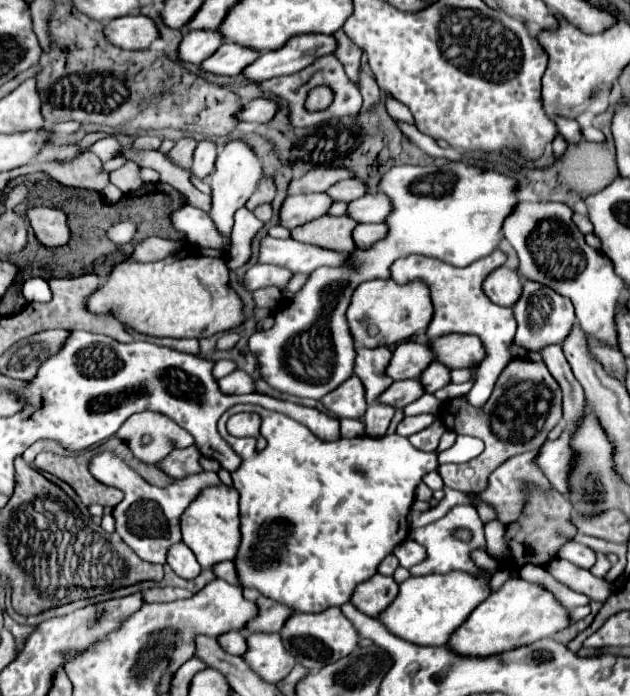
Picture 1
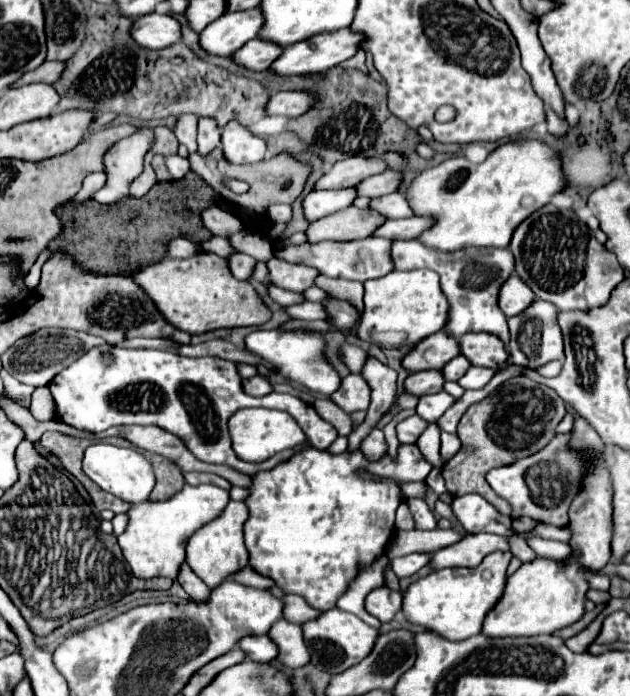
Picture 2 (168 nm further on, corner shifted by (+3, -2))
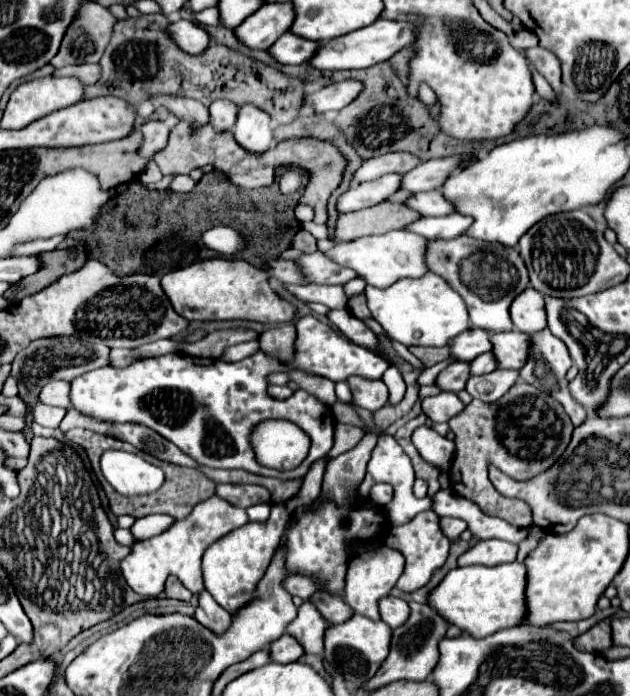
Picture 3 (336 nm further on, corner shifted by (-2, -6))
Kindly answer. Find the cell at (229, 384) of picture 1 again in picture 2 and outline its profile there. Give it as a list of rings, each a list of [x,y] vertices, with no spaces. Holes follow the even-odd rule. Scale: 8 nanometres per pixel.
[[[253,376],[251,380],[243,380],[243,388],[251,396],[265,396],[265,394],[273,392],[271,382],[267,382],[263,376]]]

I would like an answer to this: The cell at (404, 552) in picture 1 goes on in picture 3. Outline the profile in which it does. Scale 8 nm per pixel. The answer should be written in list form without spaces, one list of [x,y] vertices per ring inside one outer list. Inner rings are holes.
[[[428,510],[428,512],[420,512],[416,518],[412,518],[412,522],[404,524],[404,526],[398,526],[398,528],[392,528],[388,538],[386,538],[386,544],[398,552],[404,554],[406,558],[406,566],[404,566],[404,574],[398,578],[398,588],[400,590],[406,590],[406,592],[412,592],[412,590],[418,590],[422,588],[432,572],[436,568],[440,568],[448,556],[448,538],[442,534],[442,528],[440,528],[440,518],[434,510]]]

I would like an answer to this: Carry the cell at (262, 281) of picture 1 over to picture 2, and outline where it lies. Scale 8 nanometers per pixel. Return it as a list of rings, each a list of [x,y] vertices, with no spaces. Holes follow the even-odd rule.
[[[273,256],[267,262],[267,268],[269,268],[269,278],[271,278],[273,286],[293,290],[293,292],[305,292],[307,288],[311,288],[315,284],[315,278],[319,276],[319,270],[315,270],[311,266],[291,264],[277,256]]]

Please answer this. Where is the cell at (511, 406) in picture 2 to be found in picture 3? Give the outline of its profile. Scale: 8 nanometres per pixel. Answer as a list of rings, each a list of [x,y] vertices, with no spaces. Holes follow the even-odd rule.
[[[518,382],[500,402],[486,404],[480,400],[472,400],[448,424],[450,430],[456,434],[456,456],[448,472],[450,488],[456,494],[478,504],[480,510],[488,516],[498,516],[518,528],[530,528],[532,512],[528,504],[504,498],[500,492],[496,492],[496,488],[488,480],[488,468],[496,466],[500,472],[516,480],[528,480],[536,476],[536,472],[552,466],[568,446],[574,430],[568,414],[564,412],[564,406],[550,394],[544,394],[530,384]],[[528,394],[534,394],[530,396],[534,400],[526,402]]]

